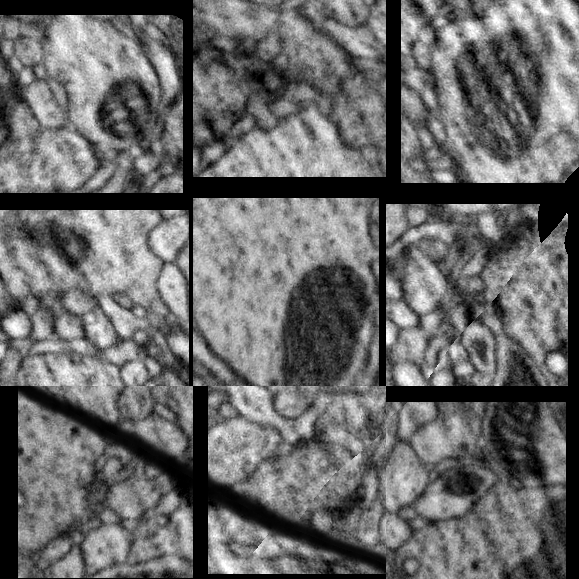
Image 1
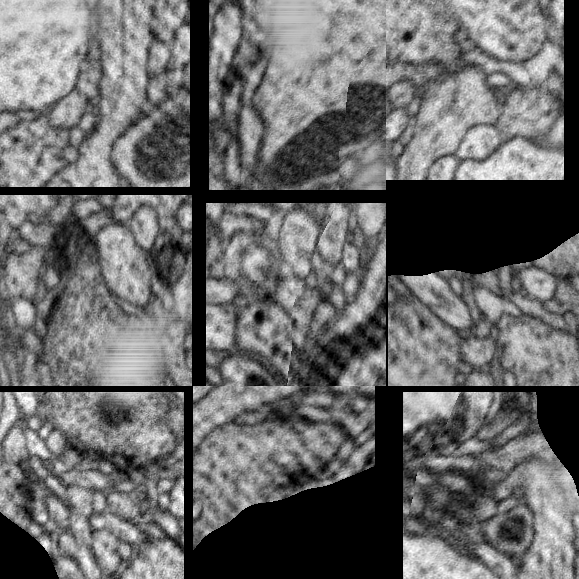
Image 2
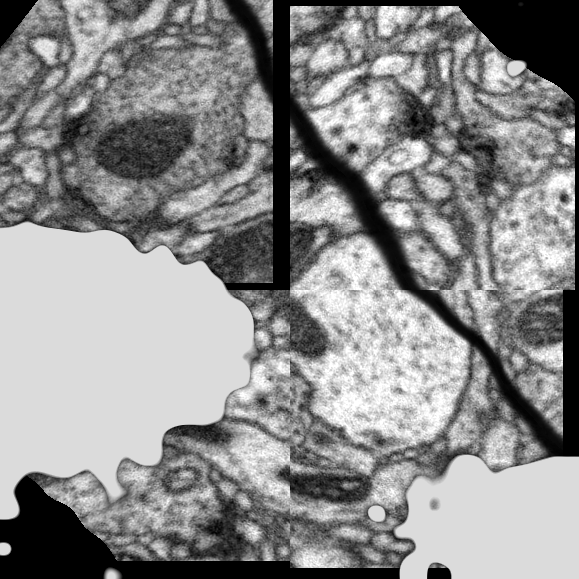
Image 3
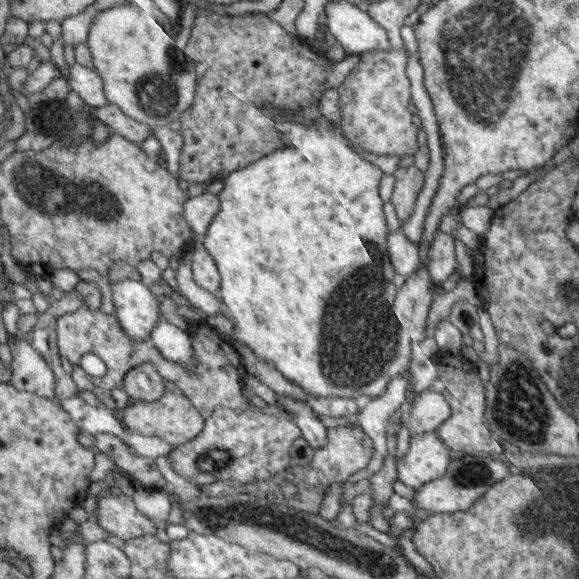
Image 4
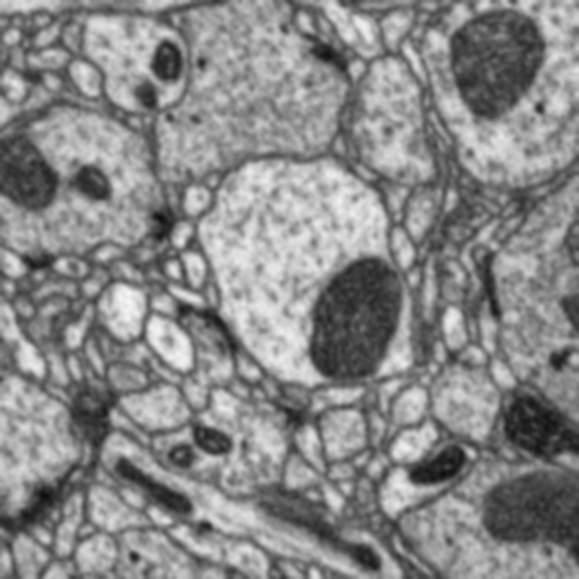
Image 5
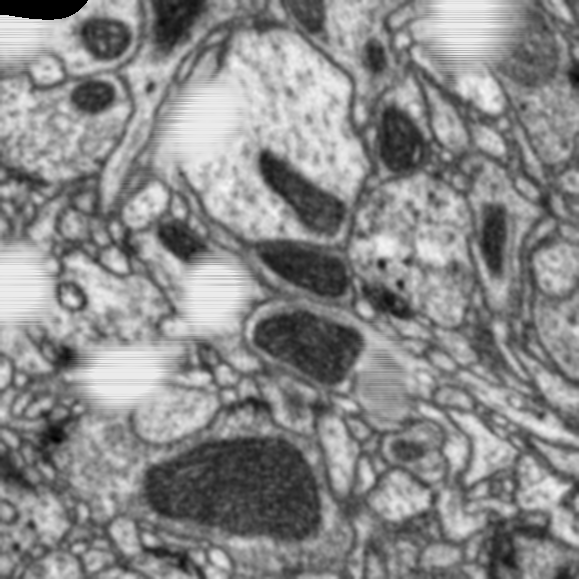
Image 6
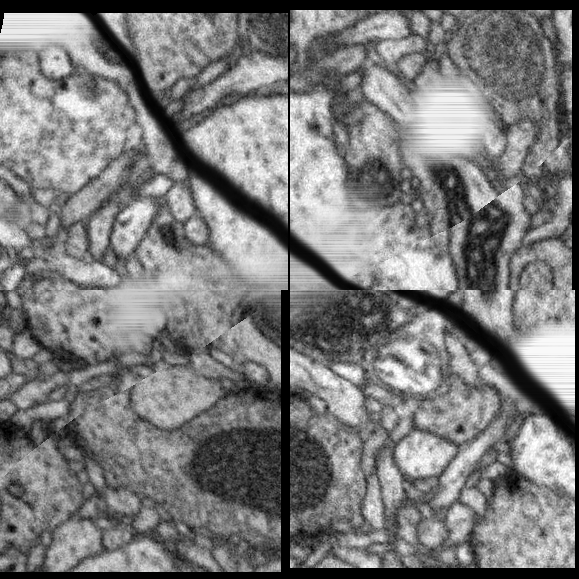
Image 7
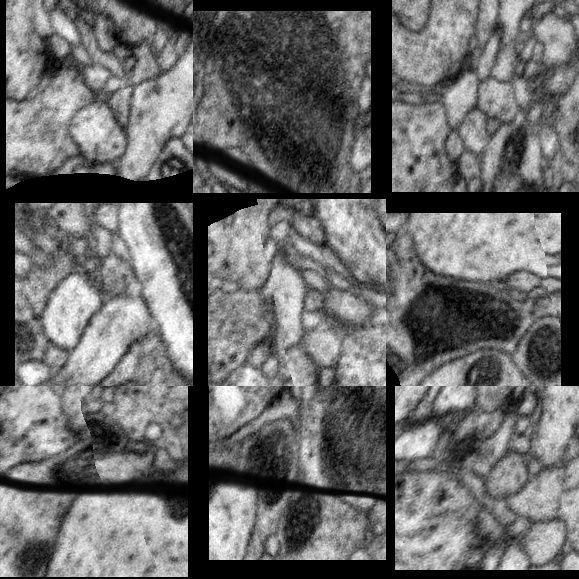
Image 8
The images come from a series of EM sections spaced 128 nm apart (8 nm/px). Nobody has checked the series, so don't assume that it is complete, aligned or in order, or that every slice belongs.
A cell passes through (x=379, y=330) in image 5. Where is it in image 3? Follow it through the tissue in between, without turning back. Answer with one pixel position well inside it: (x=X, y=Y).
(x=378, y=329)

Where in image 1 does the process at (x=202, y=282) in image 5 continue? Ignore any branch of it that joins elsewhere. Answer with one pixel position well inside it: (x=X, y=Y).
(x=171, y=285)

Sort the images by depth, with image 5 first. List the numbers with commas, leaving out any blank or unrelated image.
5, 4, 1, 2, 3, 7, 6, 8

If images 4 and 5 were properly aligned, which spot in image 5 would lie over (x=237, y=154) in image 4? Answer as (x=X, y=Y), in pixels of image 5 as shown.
(x=227, y=142)

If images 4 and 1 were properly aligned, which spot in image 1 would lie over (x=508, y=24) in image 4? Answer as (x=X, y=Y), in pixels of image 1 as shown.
(x=527, y=45)

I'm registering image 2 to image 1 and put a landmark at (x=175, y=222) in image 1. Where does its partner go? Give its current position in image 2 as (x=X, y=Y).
(x=495, y=146)

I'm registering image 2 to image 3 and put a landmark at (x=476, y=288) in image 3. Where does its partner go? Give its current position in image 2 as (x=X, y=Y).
(x=518, y=79)

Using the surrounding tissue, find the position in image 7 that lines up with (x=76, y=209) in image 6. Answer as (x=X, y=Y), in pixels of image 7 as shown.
(x=79, y=221)

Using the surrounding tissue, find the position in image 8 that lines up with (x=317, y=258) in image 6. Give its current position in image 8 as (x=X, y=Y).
(x=257, y=461)

